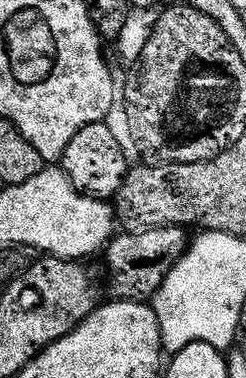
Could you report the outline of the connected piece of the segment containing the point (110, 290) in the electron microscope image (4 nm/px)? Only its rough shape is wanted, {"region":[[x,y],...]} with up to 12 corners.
{"region":[[188,230],[116,232],[105,293],[150,302],[187,248]]}

